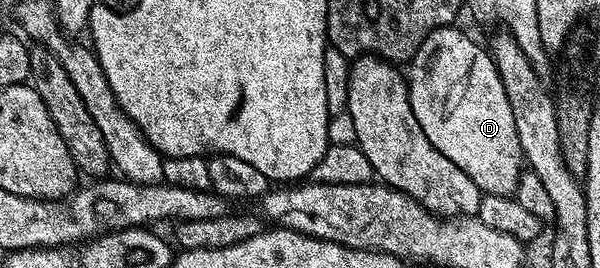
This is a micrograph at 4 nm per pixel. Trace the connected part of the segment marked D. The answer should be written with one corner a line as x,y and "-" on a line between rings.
457,26
435,30
417,47
417,53
408,61
407,83
409,101
415,114
415,122
427,134
427,142
451,158
482,194
487,196
512,197
517,190
517,179
523,171
523,157
519,146
519,133
515,131
515,114
511,114
511,102
507,102
507,90
499,78
499,70
493,57
484,47
481,48

